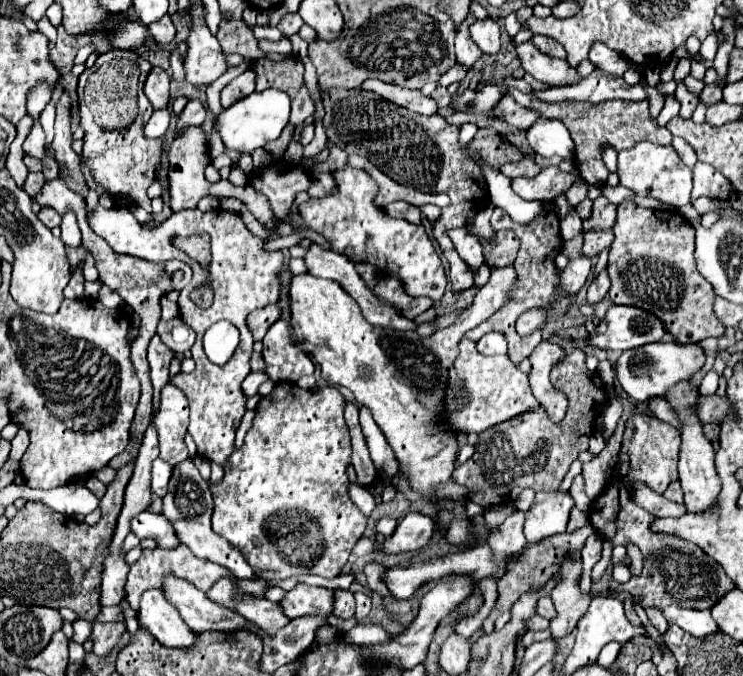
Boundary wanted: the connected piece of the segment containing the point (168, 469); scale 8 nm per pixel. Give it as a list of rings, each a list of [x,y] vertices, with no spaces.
[[[156,459],[152,465],[152,491],[158,497],[164,497],[168,491],[168,481],[172,475],[172,465],[162,459]]]

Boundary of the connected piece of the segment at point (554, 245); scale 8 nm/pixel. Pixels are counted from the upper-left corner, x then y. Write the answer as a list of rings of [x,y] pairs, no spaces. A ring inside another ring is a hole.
[[[546,203],[544,205],[544,209],[542,209],[542,215],[538,215],[536,219],[532,219],[530,223],[516,223],[516,221],[512,221],[510,219],[510,215],[503,211],[502,209],[495,207],[493,210],[492,218],[492,227],[494,229],[512,229],[516,235],[518,235],[518,239],[520,239],[520,251],[518,251],[518,257],[516,257],[516,261],[514,261],[514,269],[516,269],[516,275],[518,275],[518,283],[514,285],[514,291],[510,291],[510,299],[500,307],[500,311],[496,311],[490,319],[486,319],[482,325],[478,325],[478,327],[474,327],[472,331],[468,331],[466,333],[466,337],[468,339],[474,339],[474,341],[478,341],[482,335],[486,335],[486,333],[490,333],[490,331],[498,331],[498,333],[502,333],[504,337],[506,337],[506,341],[508,341],[508,357],[510,357],[510,361],[514,363],[514,365],[520,365],[520,361],[522,359],[526,359],[532,351],[534,351],[534,347],[542,341],[542,329],[546,327],[546,323],[548,321],[556,321],[558,317],[562,317],[562,315],[566,315],[568,313],[568,309],[574,305],[574,301],[576,301],[576,297],[574,295],[560,295],[558,297],[558,301],[552,301],[554,299],[554,295],[558,293],[558,287],[560,287],[560,273],[562,273],[562,269],[560,267],[556,267],[556,255],[560,253],[560,247],[562,247],[562,235],[560,235],[560,219],[558,219],[558,211],[556,211],[556,207],[554,207],[554,203]],[[534,307],[542,307],[542,309],[546,309],[546,323],[540,327],[540,329],[536,329],[532,335],[528,335],[528,337],[520,337],[518,333],[516,333],[516,319],[524,313],[524,311],[528,311],[528,309],[534,309]]]

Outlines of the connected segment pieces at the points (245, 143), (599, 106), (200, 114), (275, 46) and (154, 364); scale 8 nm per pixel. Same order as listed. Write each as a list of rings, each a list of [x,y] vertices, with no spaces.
[[[266,89],[266,91],[254,91],[252,95],[240,99],[232,107],[224,109],[218,115],[218,131],[222,135],[222,141],[228,149],[234,149],[238,153],[248,151],[252,153],[258,147],[264,147],[266,143],[280,137],[282,129],[288,125],[290,119],[290,97],[284,91],[278,89]]]
[[[508,87],[508,93],[526,109],[534,109],[544,117],[556,117],[560,119],[572,139],[574,139],[574,155],[576,155],[576,169],[580,171],[580,177],[588,185],[602,187],[608,177],[608,169],[602,161],[602,145],[612,145],[616,151],[634,147],[638,141],[652,141],[658,145],[670,145],[672,135],[666,127],[658,127],[656,119],[650,117],[648,113],[648,103],[646,101],[604,101],[604,103],[544,103],[538,101],[534,95],[526,95],[518,91],[516,87]]]
[[[198,99],[188,101],[184,113],[180,115],[180,119],[176,123],[174,139],[178,139],[178,135],[182,135],[184,129],[188,129],[188,127],[200,127],[204,123],[204,119],[206,119],[206,107]]]
[[[280,39],[280,41],[260,41],[260,49],[266,53],[282,53],[290,55],[292,53],[292,43],[290,39]]]
[[[158,335],[152,337],[150,347],[148,347],[148,361],[150,361],[150,377],[154,385],[154,413],[158,411],[158,395],[160,389],[170,381],[170,361],[174,359],[174,351],[168,349]]]

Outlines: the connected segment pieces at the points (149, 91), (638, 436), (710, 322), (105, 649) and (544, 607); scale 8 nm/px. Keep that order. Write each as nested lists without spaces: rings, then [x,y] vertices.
[[[152,67],[146,83],[144,83],[144,93],[154,105],[154,109],[164,109],[168,105],[168,85],[170,77],[162,67]]]
[[[632,415],[626,421],[622,449],[620,449],[620,473],[648,483],[656,493],[664,493],[666,487],[678,479],[678,451],[680,431],[654,415]]]
[[[632,197],[618,205],[614,243],[608,257],[612,303],[650,311],[666,323],[666,331],[678,343],[698,343],[706,337],[722,337],[726,327],[714,315],[714,291],[696,269],[694,229],[678,213],[642,209]]]
[[[96,623],[92,629],[92,641],[94,641],[94,653],[98,657],[106,657],[120,641],[122,633],[126,631],[126,623]]]
[[[550,597],[538,599],[538,609],[536,609],[536,613],[542,615],[542,617],[546,617],[546,619],[552,619],[552,617],[556,615],[556,609],[554,609],[552,599],[550,599]]]

